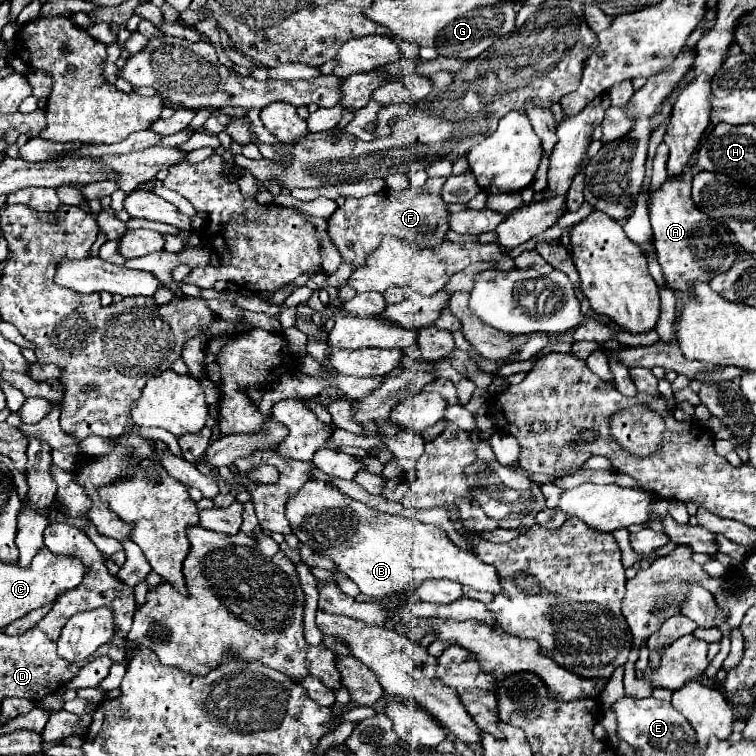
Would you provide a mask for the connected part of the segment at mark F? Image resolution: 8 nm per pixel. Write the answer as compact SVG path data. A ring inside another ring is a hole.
M424 170L407 173L409 186L403 191L394 189L384 189L384 193L374 193L362 199L350 197L346 199L344 205L340 205L332 217L328 219L328 235L338 247L342 259L350 261L352 265L360 267L378 245L384 235L394 235L398 239L406 239L410 243L422 245L422 247L432 247L440 241L444 241L444 235L448 231L446 223L446 205L442 201L442 187L446 183L444 177L430 177ZM419 188L424 189L424 193L418 193Z

